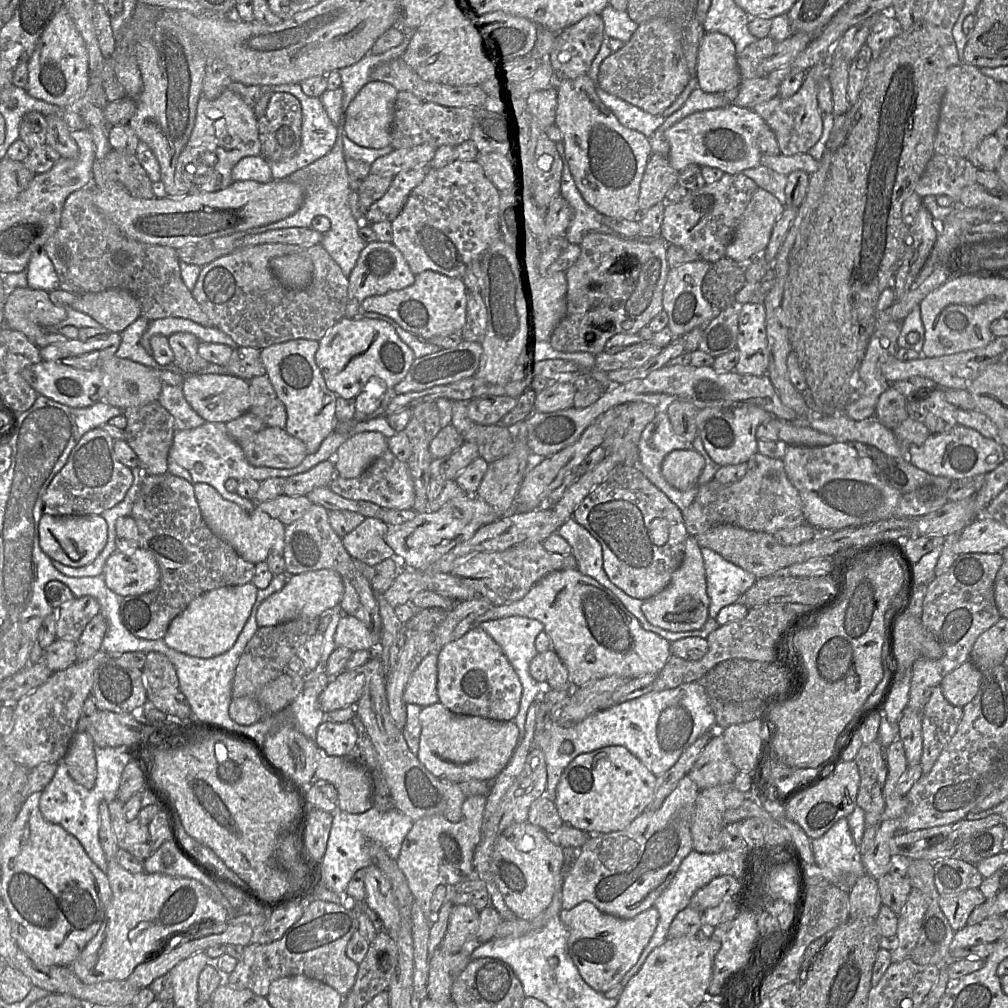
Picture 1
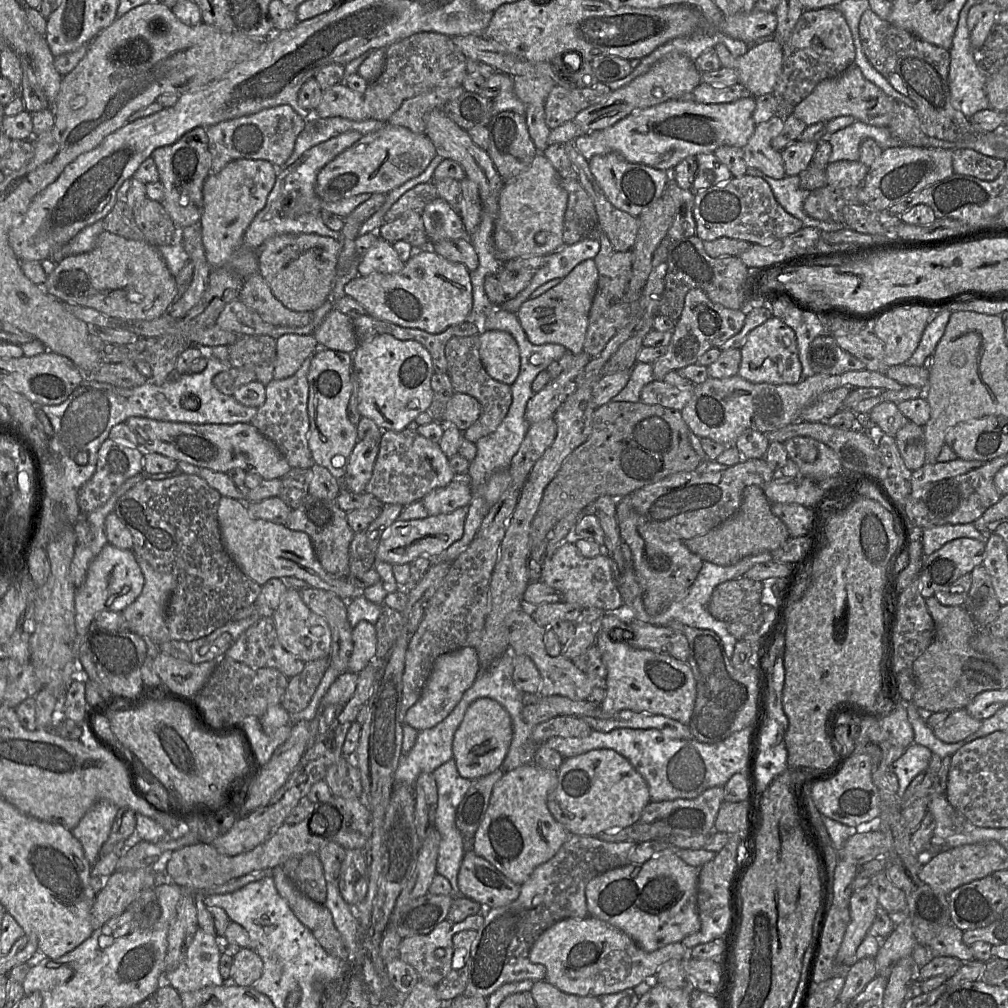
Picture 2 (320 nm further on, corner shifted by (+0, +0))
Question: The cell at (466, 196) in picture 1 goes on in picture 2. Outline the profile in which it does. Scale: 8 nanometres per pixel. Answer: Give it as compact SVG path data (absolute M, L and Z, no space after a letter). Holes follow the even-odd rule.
M440 198L427 204L420 215L430 245L442 240L466 237L460 215Z

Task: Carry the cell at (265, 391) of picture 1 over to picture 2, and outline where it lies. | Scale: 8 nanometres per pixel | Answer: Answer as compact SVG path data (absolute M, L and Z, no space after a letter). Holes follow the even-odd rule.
M311 357L291 377L272 380L265 386L265 402L258 408L250 424L275 444L291 468L308 468L315 464L308 447L309 416L307 411L309 386L308 372Z

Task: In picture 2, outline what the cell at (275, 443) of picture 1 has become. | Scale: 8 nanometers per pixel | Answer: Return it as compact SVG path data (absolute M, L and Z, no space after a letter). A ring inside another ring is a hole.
M130 417L125 423L136 435L138 447L144 453L159 453L176 461L223 473L241 468L247 473L260 475L263 480L281 479L291 469L275 444L250 423L189 424L144 417Z

